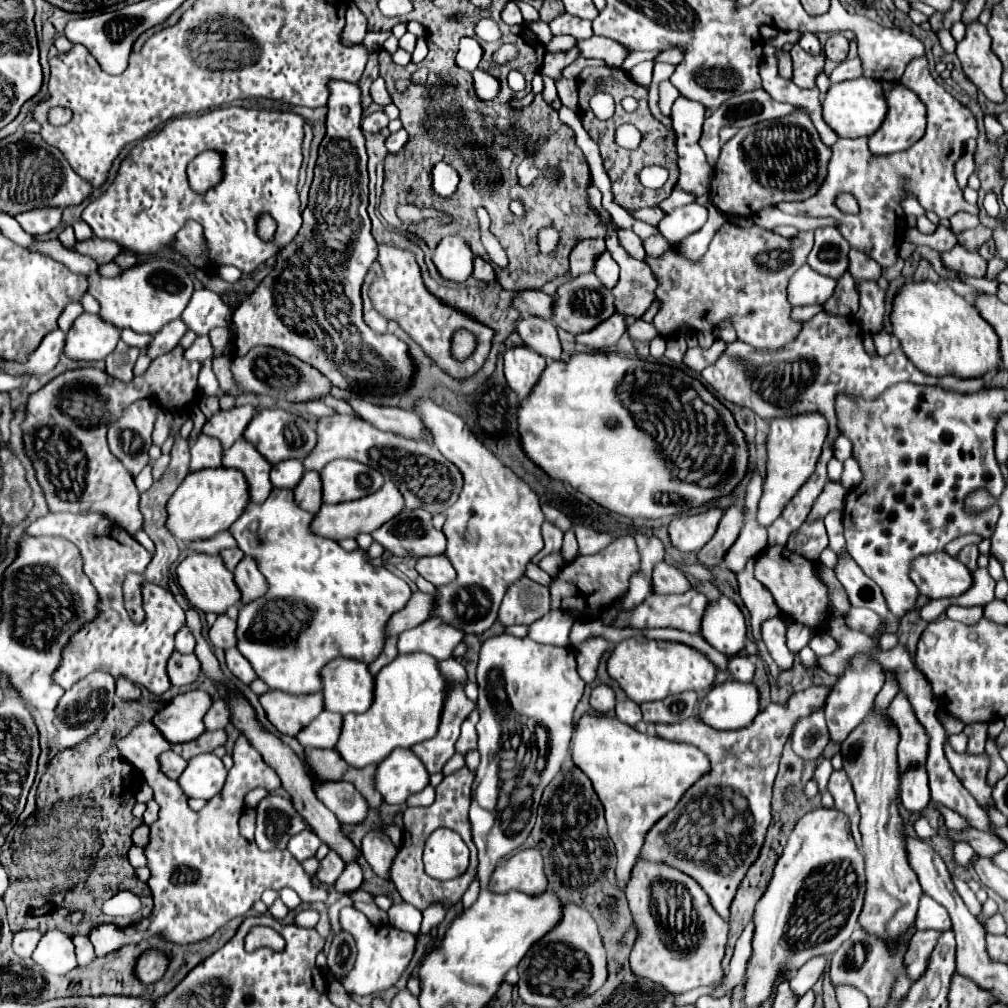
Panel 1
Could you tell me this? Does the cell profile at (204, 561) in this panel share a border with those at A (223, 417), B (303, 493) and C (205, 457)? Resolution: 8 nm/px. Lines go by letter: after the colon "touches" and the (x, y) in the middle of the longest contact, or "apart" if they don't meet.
A: apart
B: apart
C: apart

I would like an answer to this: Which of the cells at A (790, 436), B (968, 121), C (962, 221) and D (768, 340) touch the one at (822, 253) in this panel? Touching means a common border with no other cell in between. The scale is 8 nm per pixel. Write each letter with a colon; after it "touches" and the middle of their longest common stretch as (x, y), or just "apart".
A: apart
B: touches (843, 236)
C: apart
D: touches (811, 248)

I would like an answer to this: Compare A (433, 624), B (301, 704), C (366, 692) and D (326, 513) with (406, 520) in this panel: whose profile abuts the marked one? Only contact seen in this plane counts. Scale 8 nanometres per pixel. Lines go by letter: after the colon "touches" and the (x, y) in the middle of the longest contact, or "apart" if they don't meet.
A: apart
B: apart
C: apart
D: touches (388, 521)

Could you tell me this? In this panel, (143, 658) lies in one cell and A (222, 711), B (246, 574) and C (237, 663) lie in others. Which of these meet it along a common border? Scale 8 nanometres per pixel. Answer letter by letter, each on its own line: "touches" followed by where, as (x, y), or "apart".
A: apart
B: apart
C: apart

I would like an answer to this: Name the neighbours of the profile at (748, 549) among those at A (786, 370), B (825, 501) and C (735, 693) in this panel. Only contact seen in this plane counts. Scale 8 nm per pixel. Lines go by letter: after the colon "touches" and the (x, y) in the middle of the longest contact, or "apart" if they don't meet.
A: touches (767, 537)
B: apart
C: apart

